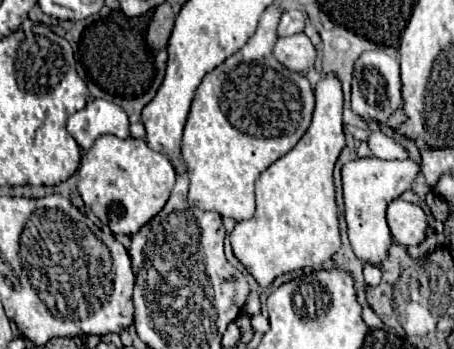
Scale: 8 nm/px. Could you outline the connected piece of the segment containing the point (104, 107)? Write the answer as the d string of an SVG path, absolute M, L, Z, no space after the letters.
M95 98L87 106L67 120L67 130L77 140L83 150L89 150L91 144L103 136L113 134L117 138L129 136L129 118L125 110L113 102Z

